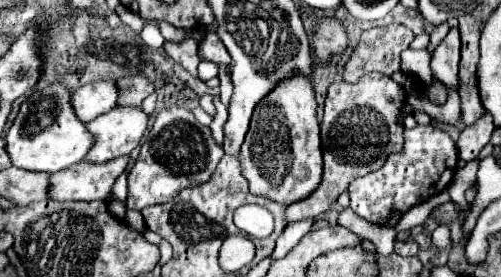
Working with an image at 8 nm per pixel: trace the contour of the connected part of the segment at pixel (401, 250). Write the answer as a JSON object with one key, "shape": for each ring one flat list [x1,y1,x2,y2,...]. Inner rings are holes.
{"shape":[[414,239,406,241,406,243,396,243,396,253,402,257,412,257,418,253,419,246]]}

